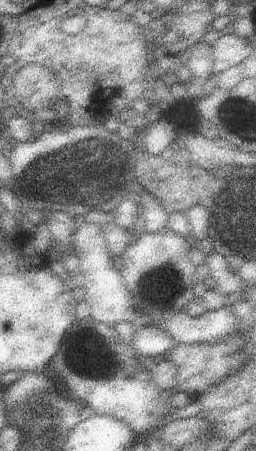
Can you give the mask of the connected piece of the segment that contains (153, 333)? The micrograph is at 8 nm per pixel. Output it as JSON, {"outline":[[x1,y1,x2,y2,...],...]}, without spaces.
{"outline":[[154,325,135,328,131,344,137,355,148,357,150,360,157,356,167,357,169,352,177,346,163,326,159,328]]}

